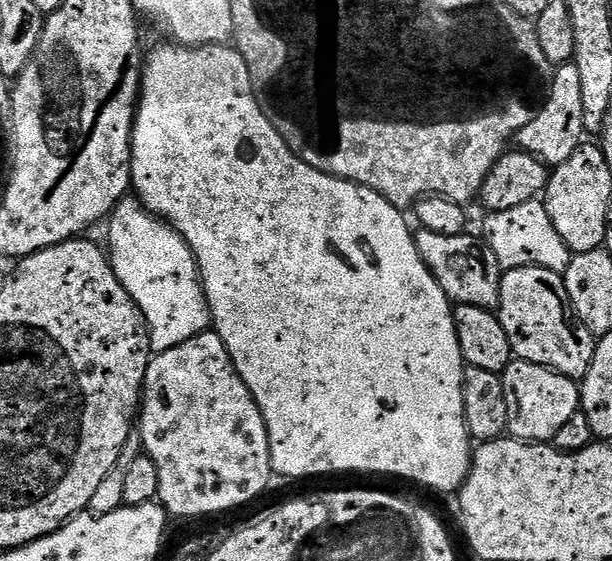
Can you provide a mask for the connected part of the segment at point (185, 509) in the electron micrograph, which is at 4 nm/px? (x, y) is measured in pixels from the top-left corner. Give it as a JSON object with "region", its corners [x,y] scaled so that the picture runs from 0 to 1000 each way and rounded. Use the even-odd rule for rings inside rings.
{"region":[[[348,586],[248,638],[234,681],[224,774],[232,783],[232,802],[257,829],[257,852],[263,857],[258,895],[275,920],[319,925],[324,918],[358,918],[397,904],[446,856],[440,779],[426,729],[420,729],[420,715],[413,715],[361,601]]]}

